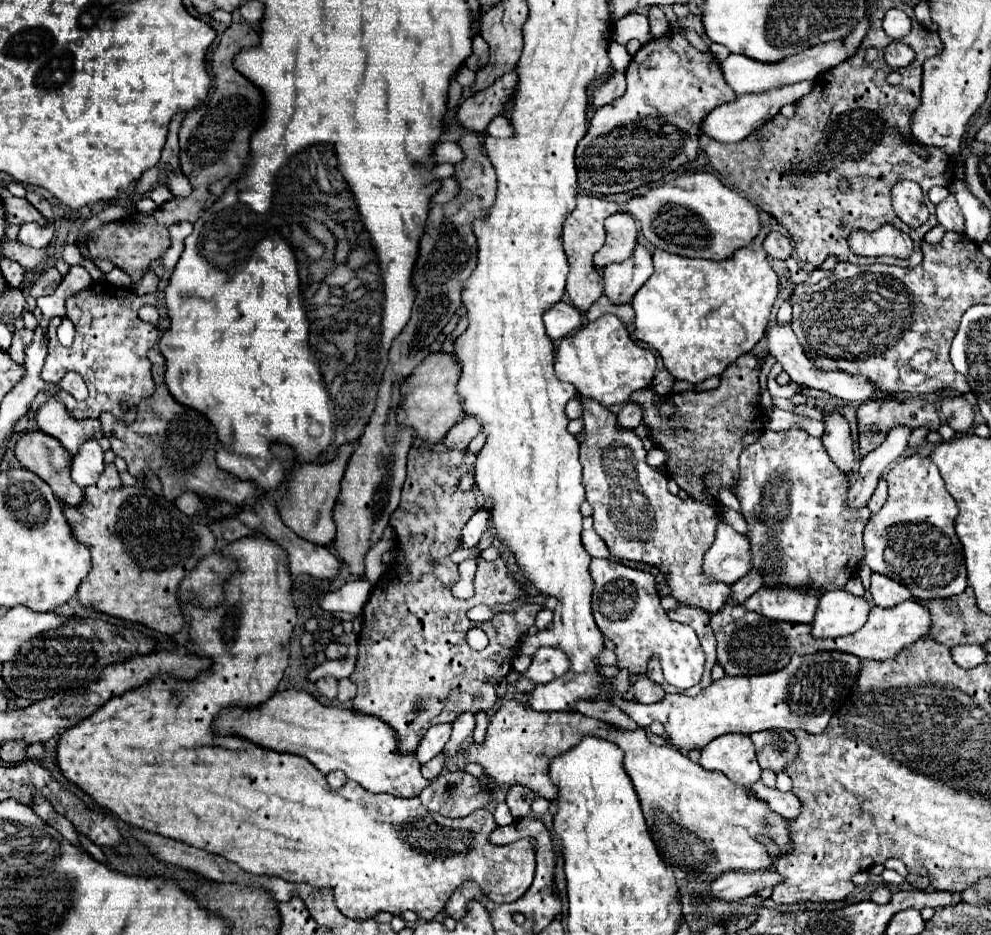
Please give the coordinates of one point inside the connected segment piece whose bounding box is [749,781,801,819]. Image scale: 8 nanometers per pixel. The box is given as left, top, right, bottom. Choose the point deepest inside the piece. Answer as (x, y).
(786, 804)

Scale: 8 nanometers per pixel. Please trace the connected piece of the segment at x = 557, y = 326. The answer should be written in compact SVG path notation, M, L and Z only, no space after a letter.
M559 301L557 305L553 305L547 313L545 313L545 327L547 327L547 335L553 339L553 341L559 341L563 337L569 337L573 335L577 329L581 329L583 325L583 317L581 313L569 305L569 303L563 303Z

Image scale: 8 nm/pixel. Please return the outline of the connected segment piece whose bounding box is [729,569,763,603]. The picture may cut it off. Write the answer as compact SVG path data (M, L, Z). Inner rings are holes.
M751 569L749 575L739 579L737 583L733 583L733 595L731 595L729 603L743 603L749 595L753 595L761 587L763 587L763 575L761 575L761 571Z

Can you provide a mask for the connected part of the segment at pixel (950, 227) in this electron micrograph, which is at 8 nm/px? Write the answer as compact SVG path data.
M951 183L947 189L949 189L949 197L937 205L937 219L939 219L939 223L941 223L947 231L963 233L963 231L965 231L965 219L963 219L963 213L961 213L961 209L959 209L957 201L955 201L953 183Z

